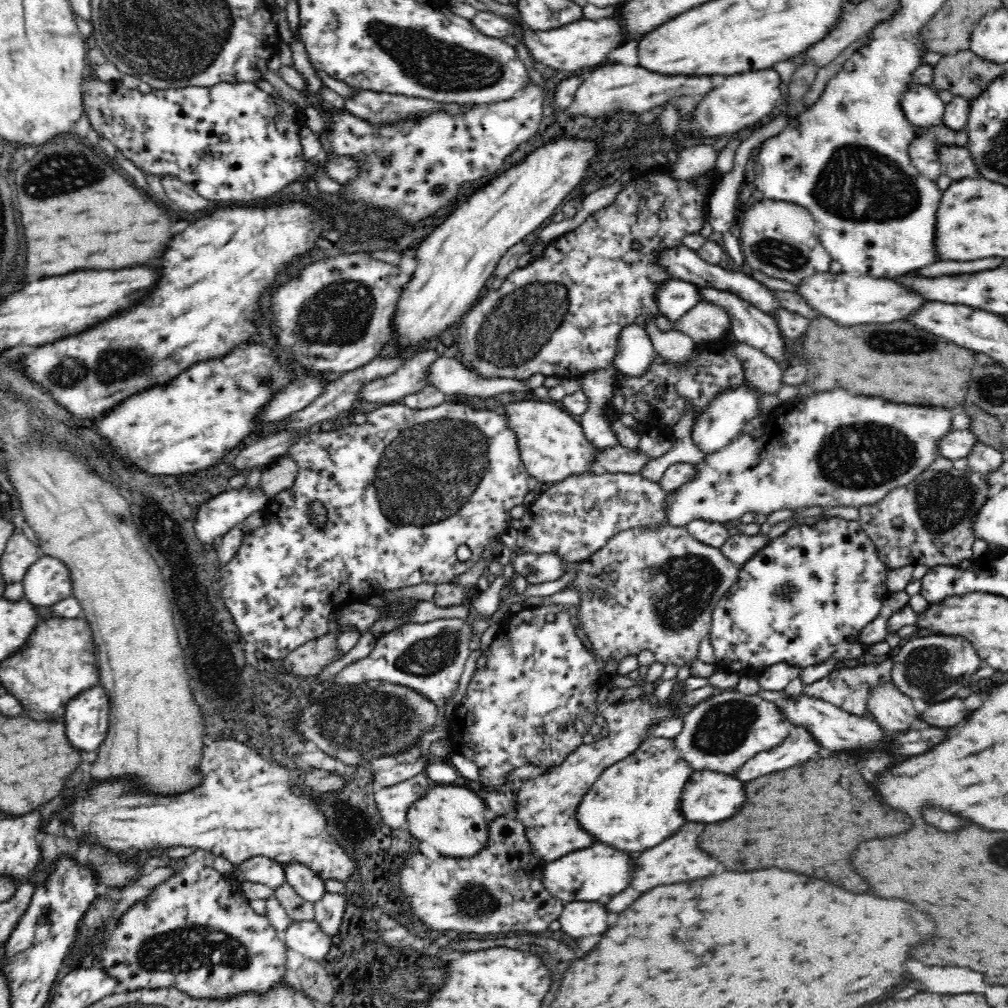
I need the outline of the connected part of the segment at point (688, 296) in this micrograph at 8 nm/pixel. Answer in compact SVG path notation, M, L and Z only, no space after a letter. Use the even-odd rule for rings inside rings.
M677 279L666 282L657 290L657 305L659 312L672 322L686 314L695 304L701 301L700 288L694 284Z

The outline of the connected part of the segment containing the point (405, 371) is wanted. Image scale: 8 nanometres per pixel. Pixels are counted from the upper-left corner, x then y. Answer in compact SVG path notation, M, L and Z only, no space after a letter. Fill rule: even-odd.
M436 350L421 351L408 359L394 374L367 382L359 392L360 401L389 404L417 393L426 385L430 385L427 380L431 371L429 368L438 358L442 356Z

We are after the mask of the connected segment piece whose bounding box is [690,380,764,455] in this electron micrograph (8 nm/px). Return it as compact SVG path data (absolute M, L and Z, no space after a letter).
M744 380L740 386L736 388L724 388L718 390L716 396L712 396L710 404L706 404L706 408L695 416L693 420L692 430L690 432L694 445L709 455L718 452L725 447L730 441L737 439L743 432L744 426L753 418L760 416L760 401L764 392L753 388L747 380Z

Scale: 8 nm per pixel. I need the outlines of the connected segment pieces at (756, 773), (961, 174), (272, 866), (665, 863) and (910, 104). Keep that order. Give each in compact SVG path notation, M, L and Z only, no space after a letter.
M791 726L789 735L782 742L782 746L769 751L758 752L748 762L744 763L734 774L738 780L747 783L749 780L761 776L780 772L822 755L824 749L812 736L812 733L803 726Z
M944 145L939 150L939 163L941 172L954 181L982 177L966 147Z
M252 856L234 867L242 881L265 884L272 891L282 886L286 880L285 865L267 856Z
M688 822L674 836L670 836L662 844L658 844L658 846L642 852L638 858L634 858L634 880L632 880L632 884L624 892L616 894L614 900L610 900L606 904L606 908L610 912L622 912L634 902L632 898L640 898L650 888L656 888L660 884L678 884L678 882L708 876L718 864L716 864L716 860L712 856L702 854L702 850L698 848L698 836L702 834L702 830L705 830L705 826L702 826L702 824Z
M912 83L902 95L902 110L916 127L924 128L943 120L945 103L930 85Z

